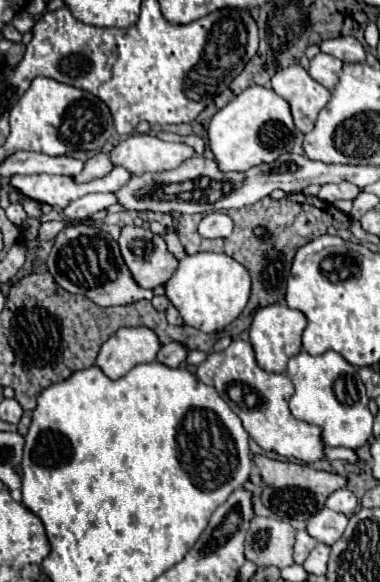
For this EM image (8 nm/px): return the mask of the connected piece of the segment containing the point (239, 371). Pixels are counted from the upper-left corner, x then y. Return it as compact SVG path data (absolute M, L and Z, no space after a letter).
M234 340L226 350L212 352L206 362L202 362L196 370L196 376L214 386L220 398L236 412L242 420L246 432L270 452L276 452L286 458L298 458L306 464L324 460L324 442L322 442L322 428L314 424L306 424L296 420L290 414L288 398L294 394L294 384L286 374L270 374L256 364L254 350L250 342Z

